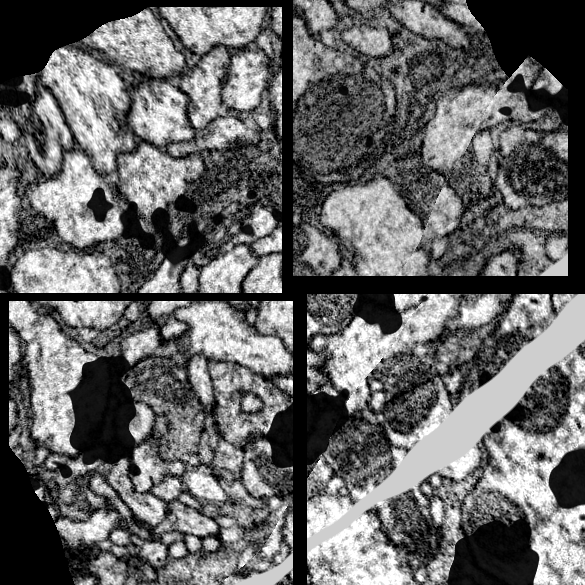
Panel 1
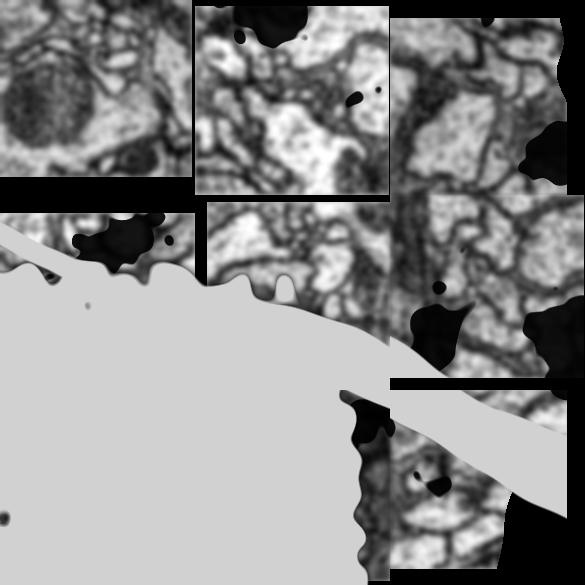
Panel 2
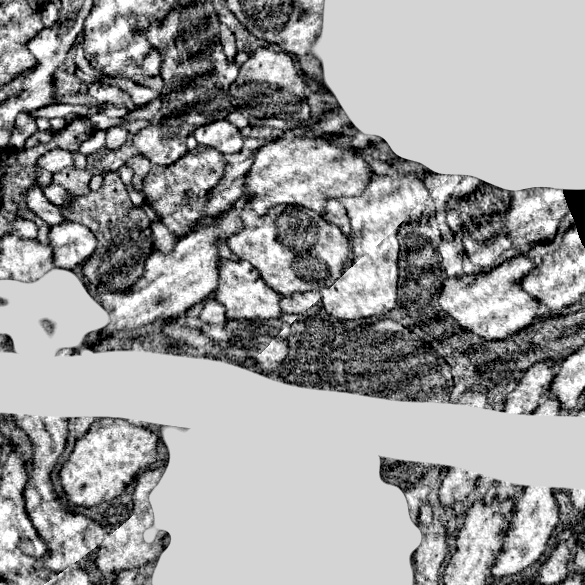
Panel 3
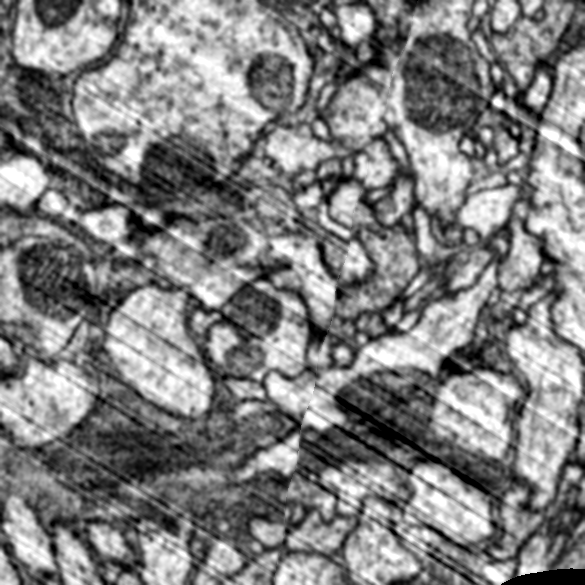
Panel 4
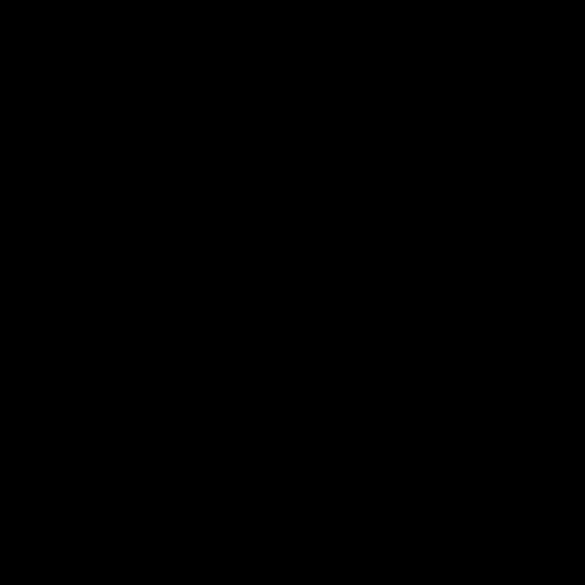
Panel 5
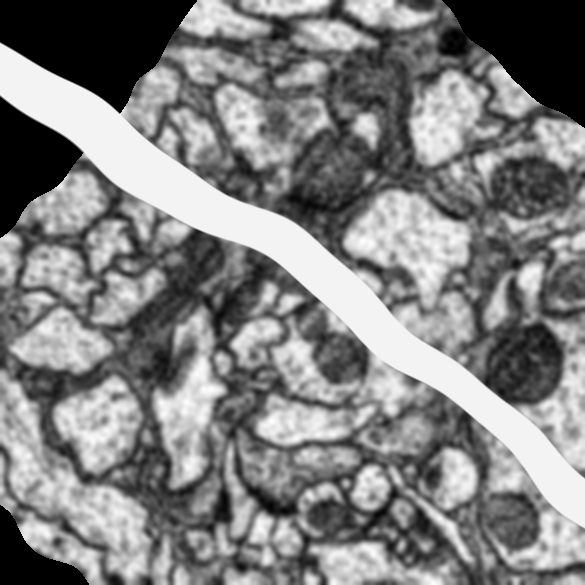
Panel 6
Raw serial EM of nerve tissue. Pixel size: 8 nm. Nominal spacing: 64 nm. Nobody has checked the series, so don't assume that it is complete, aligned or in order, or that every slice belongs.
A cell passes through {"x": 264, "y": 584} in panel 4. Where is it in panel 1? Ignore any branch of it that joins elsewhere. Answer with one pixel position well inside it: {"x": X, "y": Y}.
{"x": 200, "y": 87}

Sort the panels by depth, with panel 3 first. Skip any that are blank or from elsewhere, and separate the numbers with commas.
3, 1, 6, 2, 4

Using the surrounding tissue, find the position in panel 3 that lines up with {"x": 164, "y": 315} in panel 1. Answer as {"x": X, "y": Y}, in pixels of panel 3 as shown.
{"x": 164, "y": 318}

